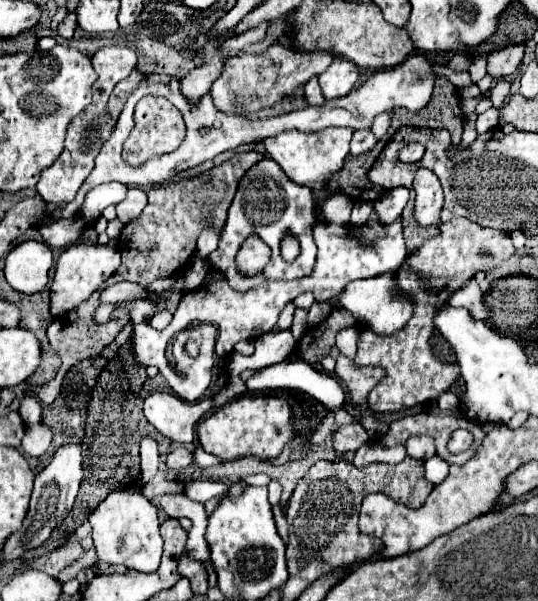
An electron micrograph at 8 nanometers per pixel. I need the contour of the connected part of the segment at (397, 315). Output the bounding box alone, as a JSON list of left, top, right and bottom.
[308,273,414,335]

